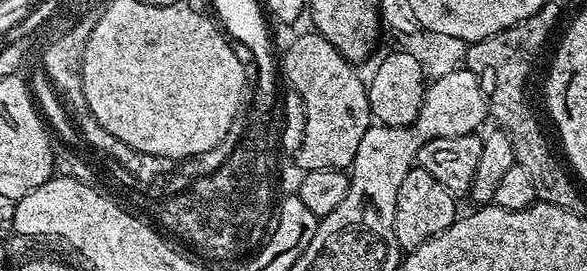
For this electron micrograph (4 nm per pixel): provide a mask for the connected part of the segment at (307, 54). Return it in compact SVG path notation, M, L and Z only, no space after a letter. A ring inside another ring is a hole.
M316 33L301 35L285 51L285 56L280 56L279 67L283 72L283 79L289 82L288 86L303 97L303 113L305 114L305 128L303 141L295 153L295 159L301 166L302 172L315 169L331 169L332 171L345 171L352 168L355 161L355 152L359 150L359 141L363 141L363 133L371 125L369 113L369 92L366 80L357 76L358 71L354 64L348 63L337 49L323 36Z

